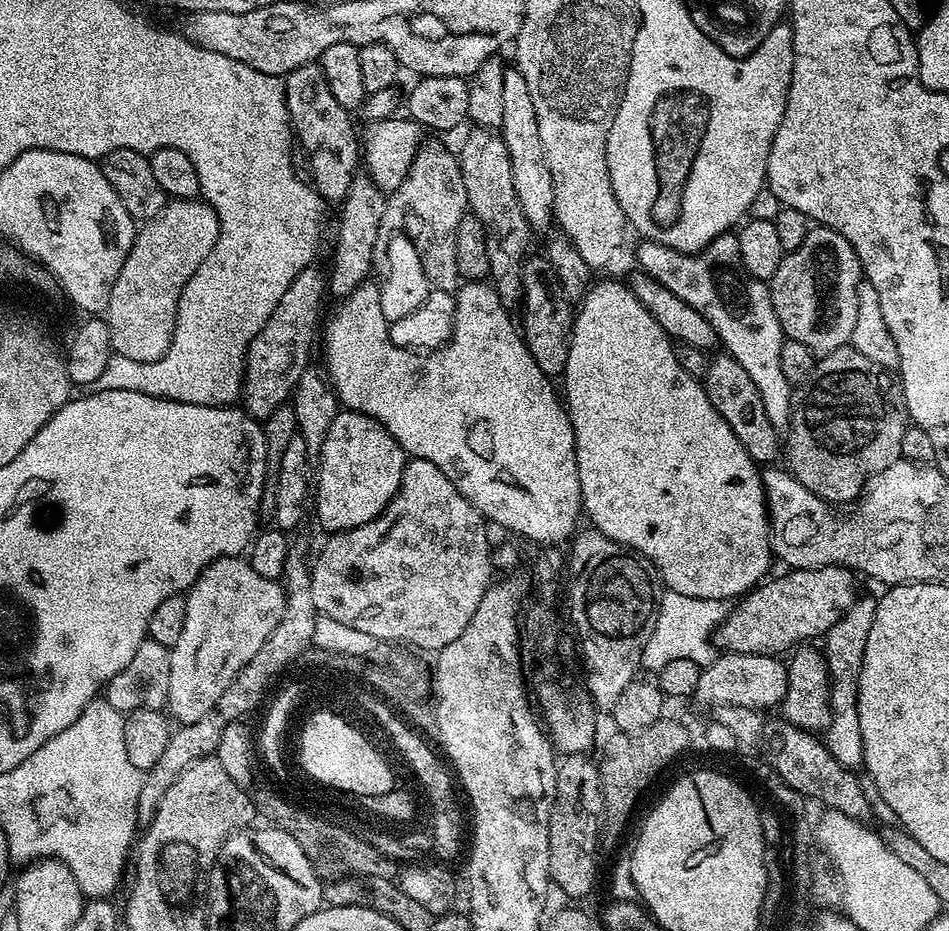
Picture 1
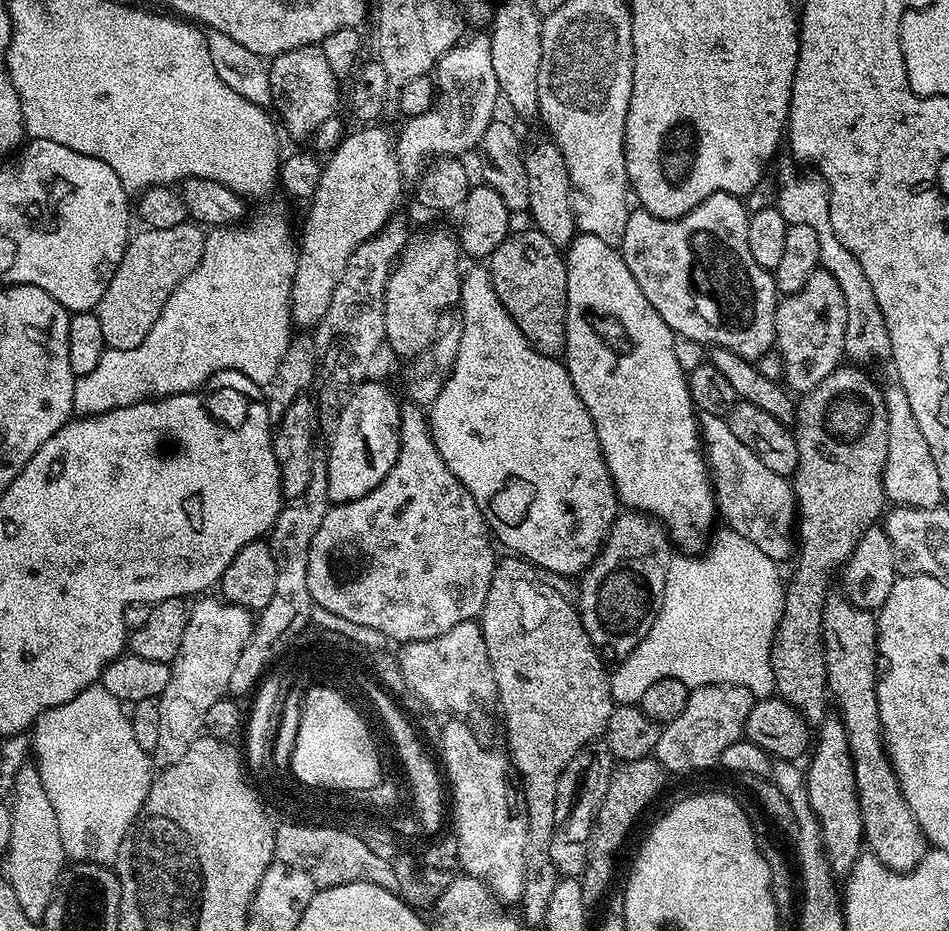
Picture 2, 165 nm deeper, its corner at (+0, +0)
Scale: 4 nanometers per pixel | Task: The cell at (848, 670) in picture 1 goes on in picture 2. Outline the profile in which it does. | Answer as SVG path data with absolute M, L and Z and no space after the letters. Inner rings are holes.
M836 714L825 715L824 721L818 725L818 732L820 734L817 738L815 735L814 747L810 752L812 761L806 764L808 801L820 823L820 837L824 843L824 852L828 855L828 864L833 873L847 874L862 855L864 839L850 742L844 724Z

